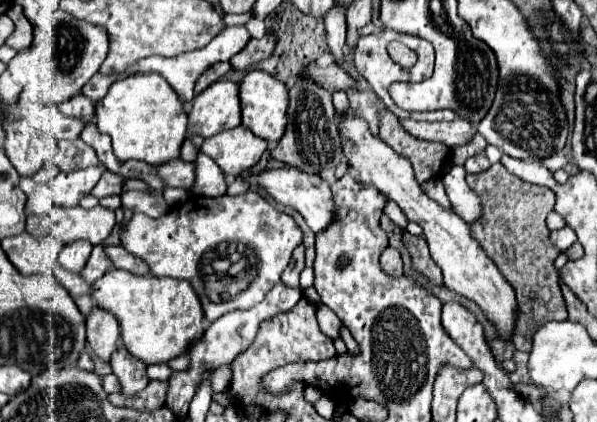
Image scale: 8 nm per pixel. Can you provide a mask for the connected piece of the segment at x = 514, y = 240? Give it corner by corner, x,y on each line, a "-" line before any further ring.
495,163
487,173
477,173
477,175
467,175
467,185
481,197
481,205
483,205
483,217
481,221
471,225
471,235
479,241
479,245
483,247
483,251
487,253
487,257
497,265
497,269
503,273
503,277
513,285
515,295
517,295
517,321
515,321
515,333
513,333
513,345
517,351
527,351
529,353
529,343
525,333
537,325
533,325
533,295
535,291
549,291
551,299
547,303
547,313
543,317
541,323
545,321
565,321
567,319
567,307
565,307
565,299
561,295
559,283
557,283
557,269
553,265
555,257
561,253
549,239
549,229
545,225
545,217
553,211
555,205
555,195
551,193
551,189
541,187
541,185
531,185
521,181
519,177
515,177
513,173
509,173
501,163

